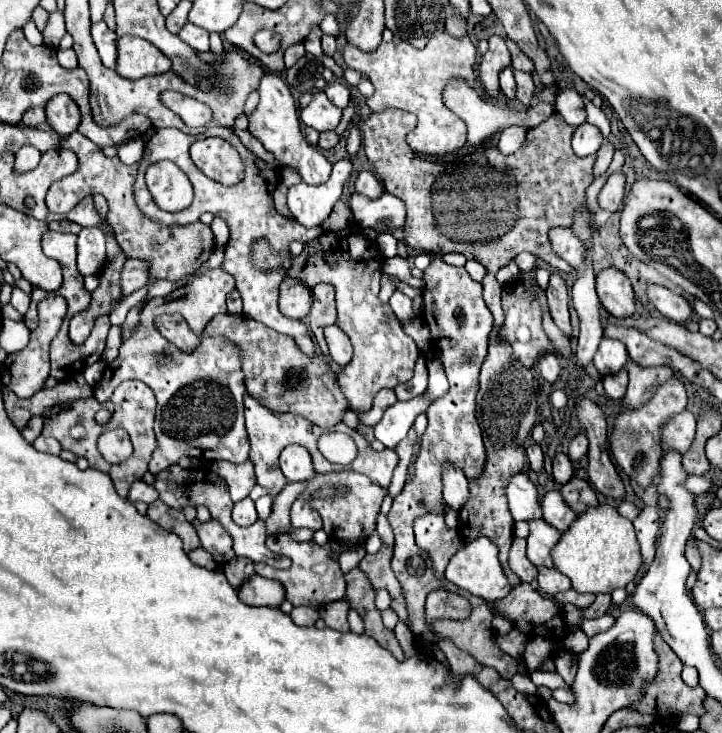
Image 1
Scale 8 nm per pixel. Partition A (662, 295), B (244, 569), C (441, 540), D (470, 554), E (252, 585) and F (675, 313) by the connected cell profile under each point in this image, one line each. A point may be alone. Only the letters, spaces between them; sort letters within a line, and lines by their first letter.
A F
B
C
D
E

